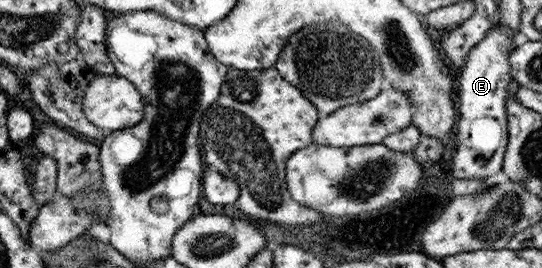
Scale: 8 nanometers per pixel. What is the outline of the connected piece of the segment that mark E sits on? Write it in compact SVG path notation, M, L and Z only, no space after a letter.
M492 26L485 36L466 55L460 73L458 97L458 123L456 123L456 150L450 167L454 180L488 178L501 171L507 142L506 98L510 65L508 55L515 43L513 33L502 26Z

